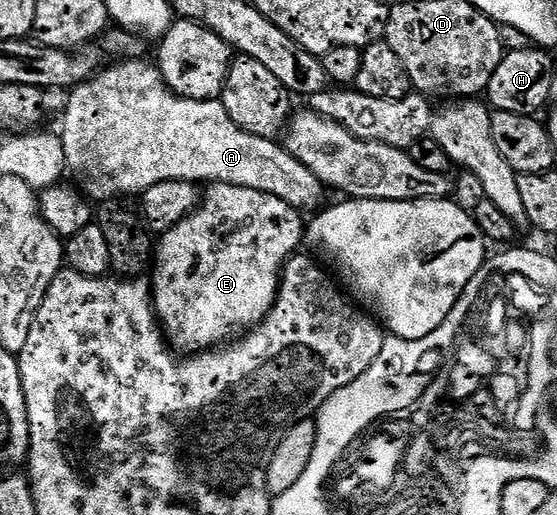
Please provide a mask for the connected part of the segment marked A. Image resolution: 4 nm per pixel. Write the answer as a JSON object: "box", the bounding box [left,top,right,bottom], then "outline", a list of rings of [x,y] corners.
{"box":[61,59,325,213],"outline":[[[139,59],[112,62],[112,67],[104,66],[98,74],[70,92],[71,100],[63,115],[61,138],[68,168],[75,173],[74,182],[88,200],[138,196],[165,181],[185,181],[196,185],[228,183],[257,189],[261,193],[276,195],[303,213],[307,213],[310,207],[320,206],[318,203],[325,194],[323,184],[310,169],[287,152],[286,146],[274,139],[262,139],[243,131],[229,117],[222,102],[202,103],[181,98],[168,87],[158,66],[150,67],[143,62]]]}

